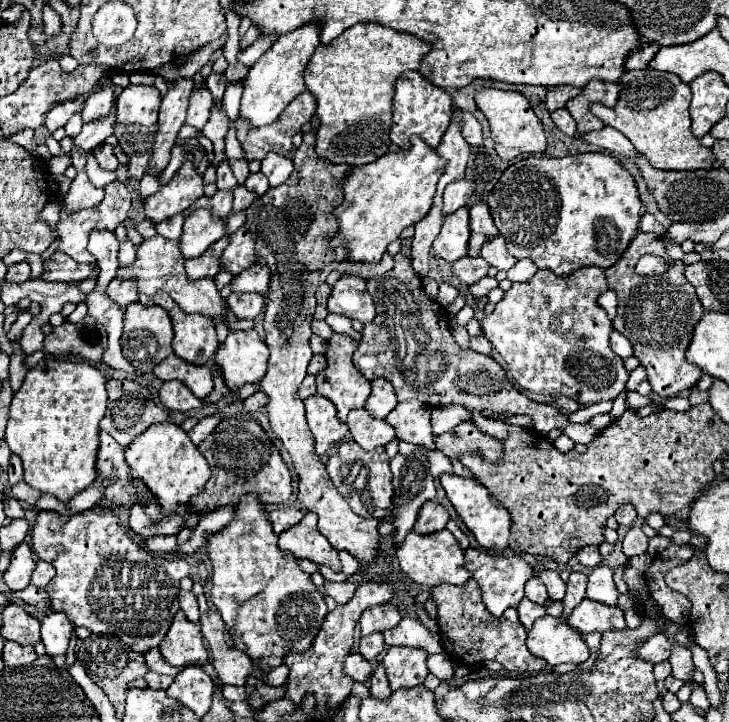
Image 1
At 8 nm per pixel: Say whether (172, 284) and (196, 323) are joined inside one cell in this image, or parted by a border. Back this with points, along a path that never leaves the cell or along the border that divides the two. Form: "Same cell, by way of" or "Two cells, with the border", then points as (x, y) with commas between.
Two cells, with the border (139, 293), (154, 297), (158, 292), (166, 292), (184, 312), (211, 316), (216, 324)

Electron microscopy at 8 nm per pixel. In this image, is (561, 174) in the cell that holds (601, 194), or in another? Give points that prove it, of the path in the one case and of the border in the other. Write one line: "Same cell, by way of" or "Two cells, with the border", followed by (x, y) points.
Same cell, by way of (601, 192)

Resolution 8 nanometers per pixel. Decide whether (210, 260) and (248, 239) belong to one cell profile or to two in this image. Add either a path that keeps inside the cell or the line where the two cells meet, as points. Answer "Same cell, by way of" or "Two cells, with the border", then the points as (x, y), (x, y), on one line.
Two cells, with the border (221, 270), (220, 258), (222, 252), (226, 249), (227, 243), (229, 243), (229, 237)

